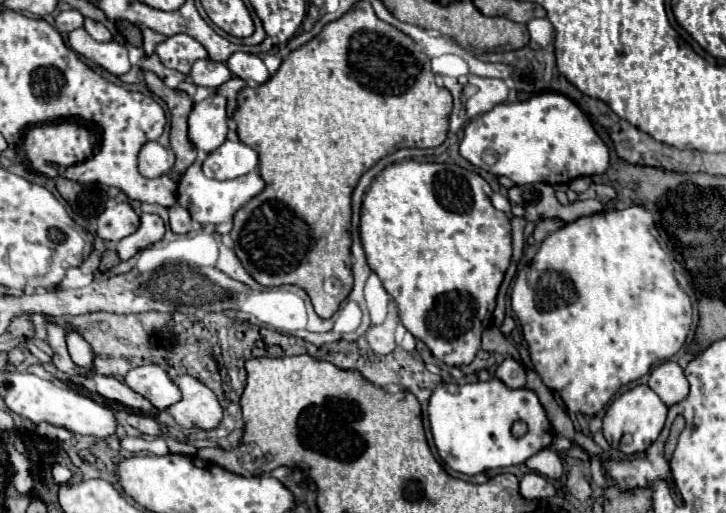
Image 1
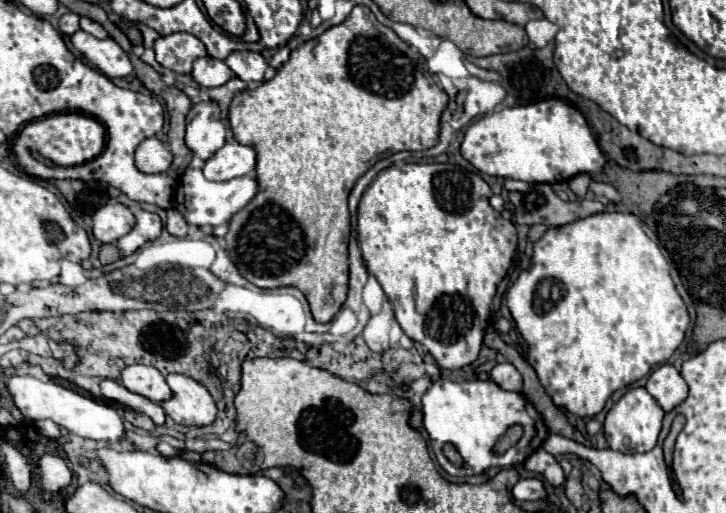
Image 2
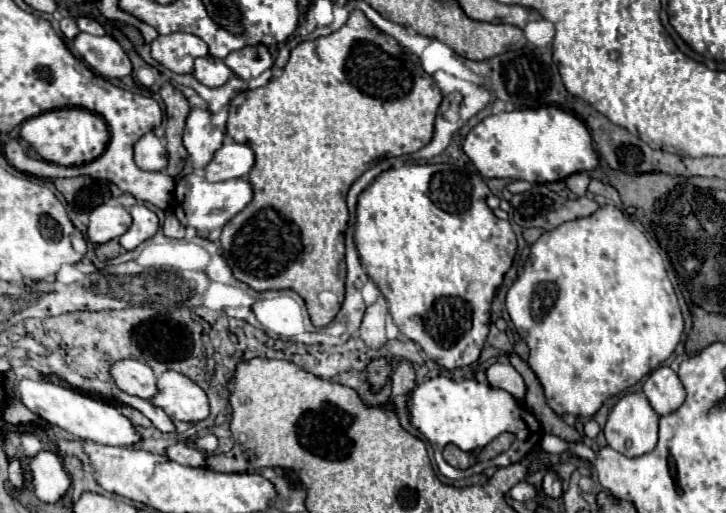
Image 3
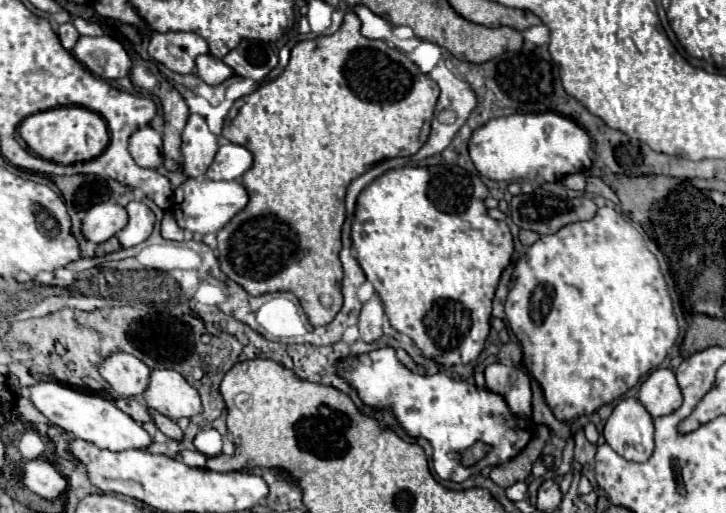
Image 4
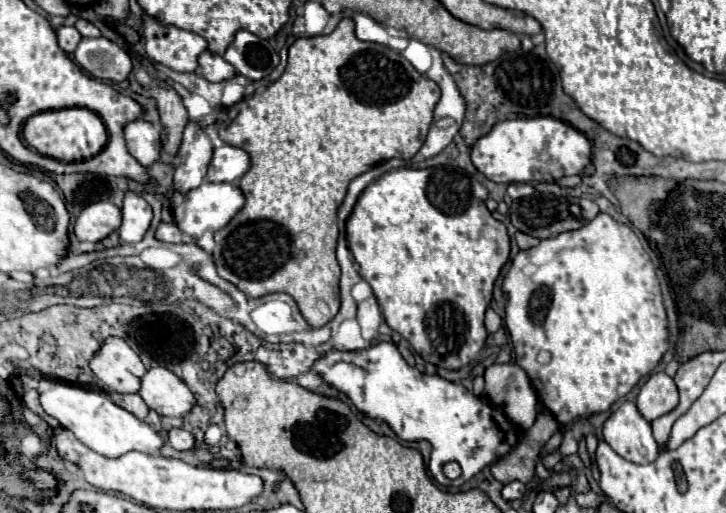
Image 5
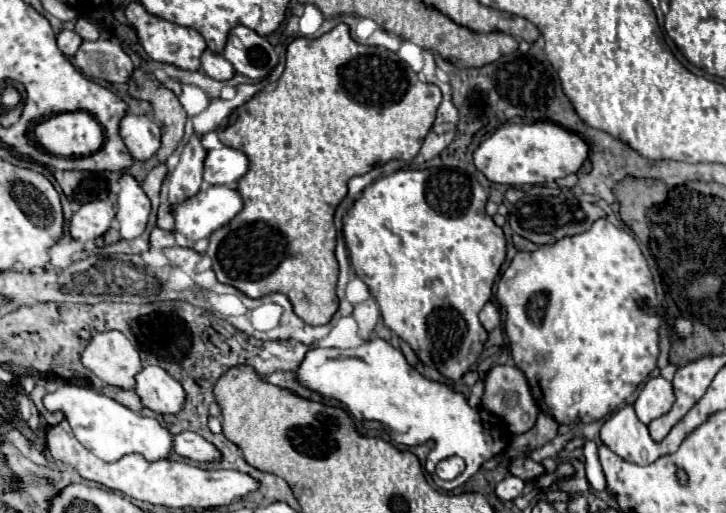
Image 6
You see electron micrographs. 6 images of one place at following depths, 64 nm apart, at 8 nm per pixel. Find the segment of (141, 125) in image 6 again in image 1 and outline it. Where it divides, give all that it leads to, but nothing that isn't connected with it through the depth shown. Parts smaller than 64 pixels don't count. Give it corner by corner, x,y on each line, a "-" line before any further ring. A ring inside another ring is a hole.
146,142
138,154
138,170
144,178
160,178
174,166
174,154
158,142

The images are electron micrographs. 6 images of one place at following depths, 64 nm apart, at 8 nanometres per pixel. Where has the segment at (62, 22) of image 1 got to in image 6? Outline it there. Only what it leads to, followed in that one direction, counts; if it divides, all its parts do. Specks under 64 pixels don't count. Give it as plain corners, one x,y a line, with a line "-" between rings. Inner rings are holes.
62,30
62,32
58,34
58,48
60,48
68,58
72,58
72,56
76,54
80,42
82,42
82,38
80,38
74,30

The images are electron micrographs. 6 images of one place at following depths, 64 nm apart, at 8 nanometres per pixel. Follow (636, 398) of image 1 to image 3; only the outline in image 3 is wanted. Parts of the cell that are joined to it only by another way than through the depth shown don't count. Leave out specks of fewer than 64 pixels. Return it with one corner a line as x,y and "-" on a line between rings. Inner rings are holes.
644,392
626,394
616,402
612,412
608,414
608,420
606,420
606,426
604,426
606,442
616,452
630,456
630,458
648,454
648,452
654,450
654,446
658,442
658,420
660,420
660,416
654,412
654,408
650,406

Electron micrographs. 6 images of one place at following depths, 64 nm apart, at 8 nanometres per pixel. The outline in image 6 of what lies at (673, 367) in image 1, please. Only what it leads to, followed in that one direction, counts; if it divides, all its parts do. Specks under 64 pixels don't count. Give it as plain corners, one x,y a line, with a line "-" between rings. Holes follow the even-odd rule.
654,376
640,390
634,402
634,410
644,424
650,424
654,418
664,416
672,408
674,400
676,396
672,384
664,376

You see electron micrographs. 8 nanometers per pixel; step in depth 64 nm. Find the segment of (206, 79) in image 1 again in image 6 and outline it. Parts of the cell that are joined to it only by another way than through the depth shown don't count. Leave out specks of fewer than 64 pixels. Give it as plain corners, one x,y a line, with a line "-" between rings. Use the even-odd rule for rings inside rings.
206,50
206,52
202,54
202,70
204,70
210,78
222,80
222,82
230,80
230,78
236,74
236,72
234,72
234,66
232,66
222,54
214,54
214,52
210,52
210,50

